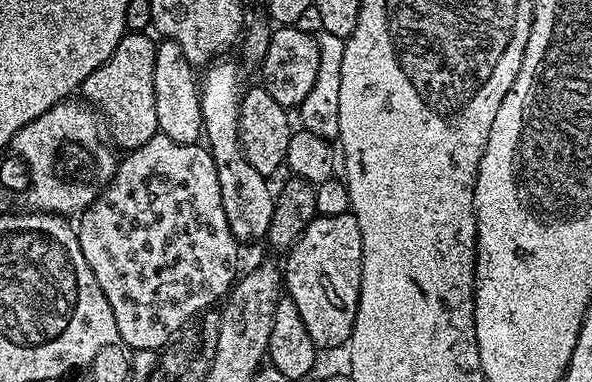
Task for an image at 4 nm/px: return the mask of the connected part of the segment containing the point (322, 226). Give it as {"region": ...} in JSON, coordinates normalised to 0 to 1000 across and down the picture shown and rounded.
{"region":[[[591,558],[569,568],[537,560],[483,668],[481,762],[500,793],[534,911],[573,908],[578,898],[581,906],[600,859],[606,796],[613,702],[610,589]]]}

